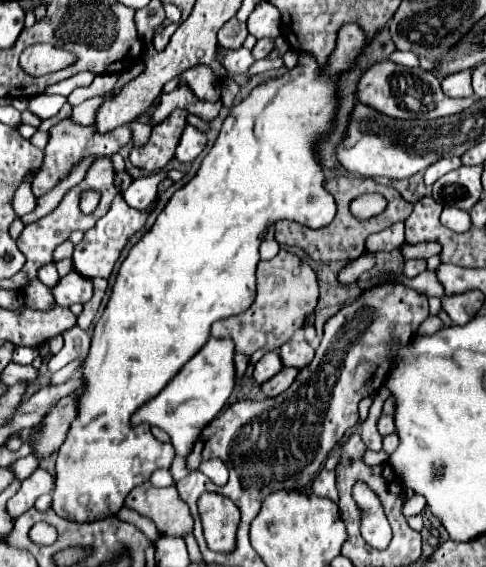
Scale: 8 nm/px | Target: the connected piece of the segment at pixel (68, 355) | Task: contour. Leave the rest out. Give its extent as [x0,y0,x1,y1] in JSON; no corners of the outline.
[48,325,90,373]

